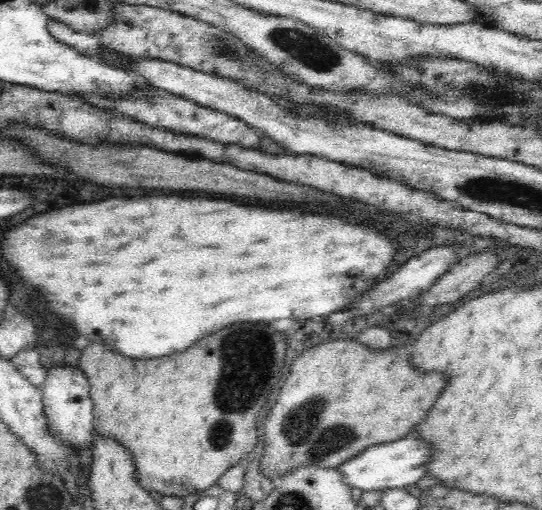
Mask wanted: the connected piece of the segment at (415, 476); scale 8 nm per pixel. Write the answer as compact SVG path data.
M410 433L404 439L369 447L356 457L348 458L346 462L340 464L338 471L348 487L358 488L362 492L384 491L394 487L405 488L427 474L431 454L431 444Z

